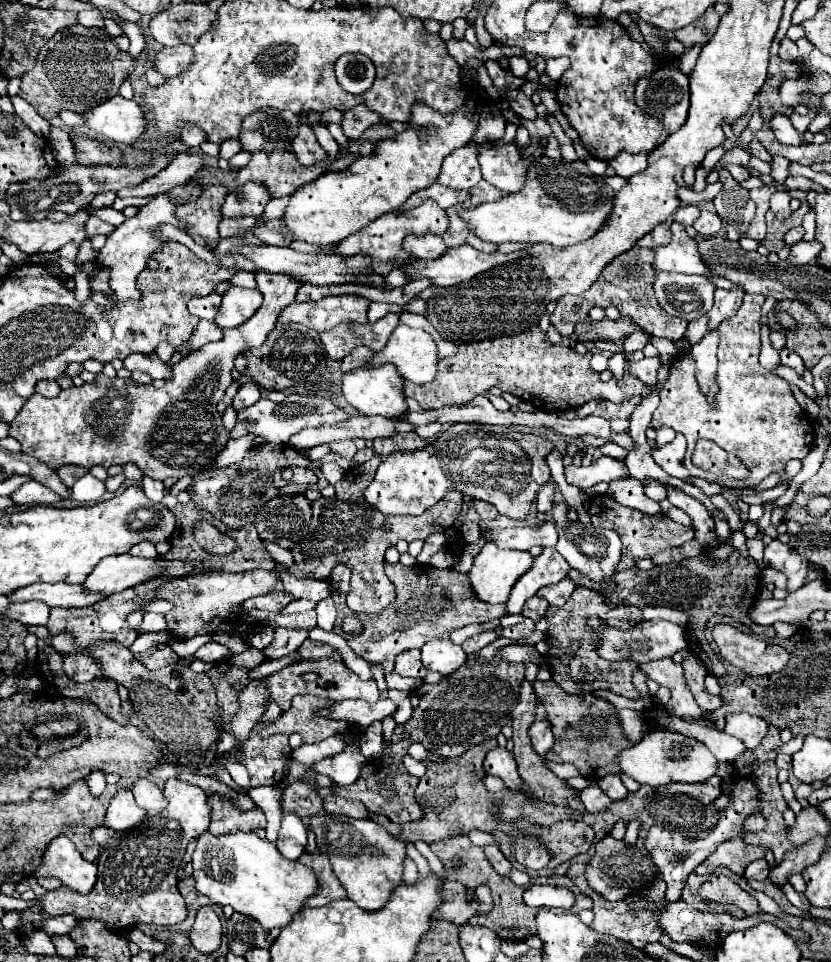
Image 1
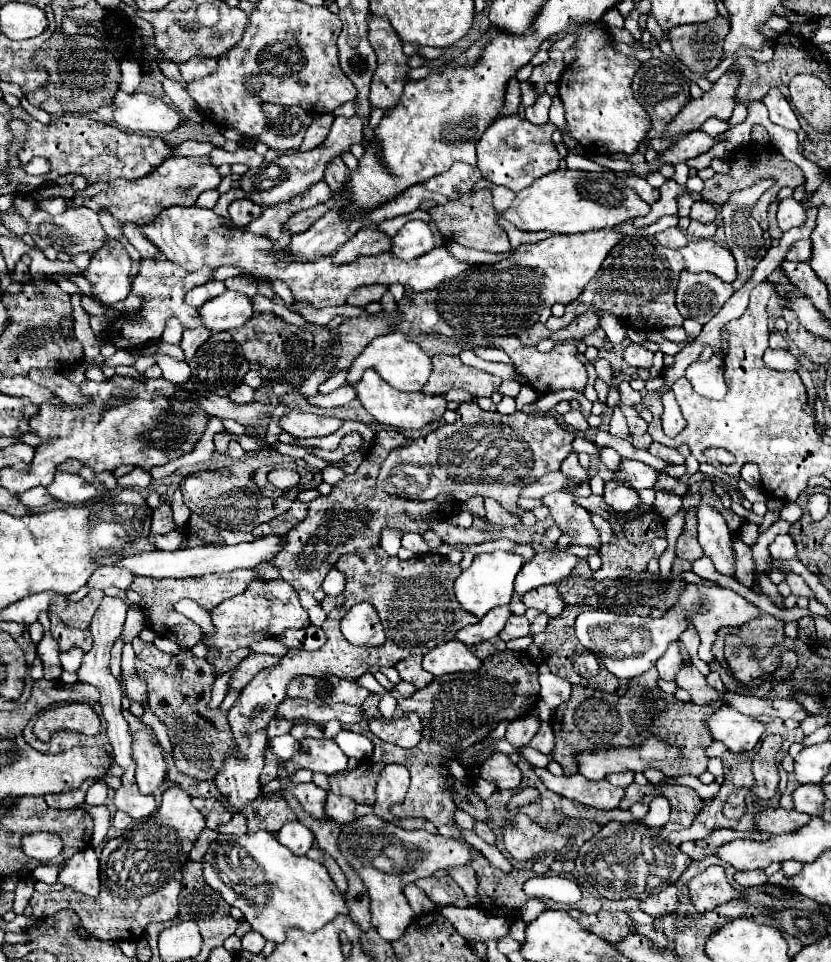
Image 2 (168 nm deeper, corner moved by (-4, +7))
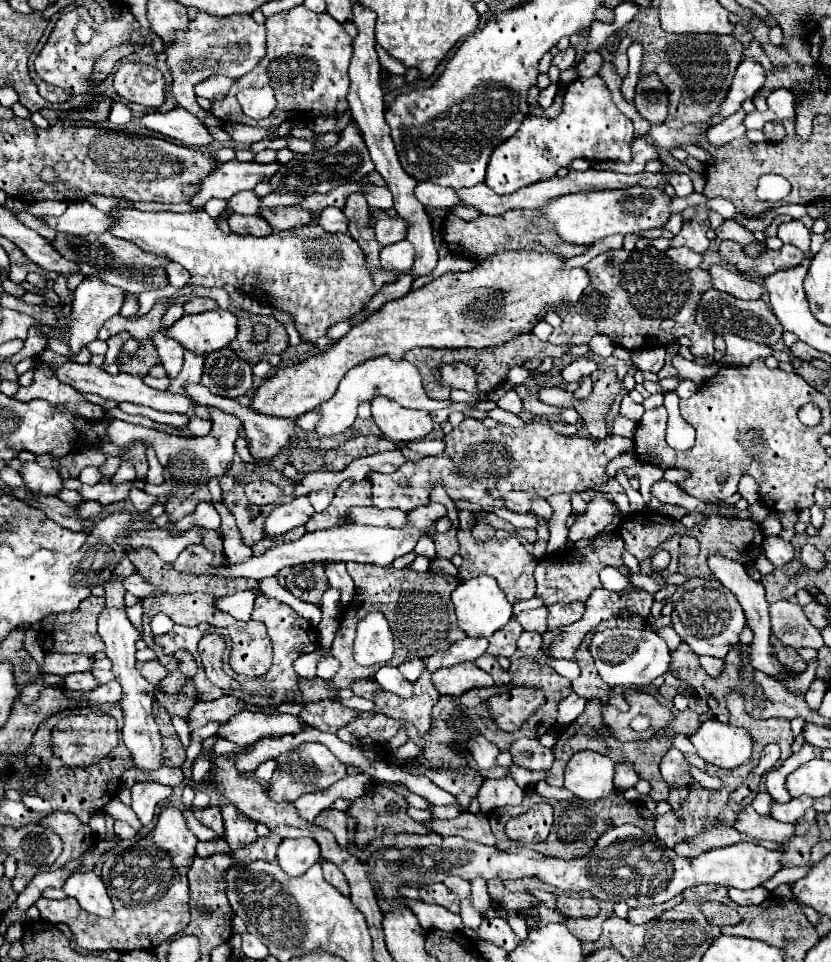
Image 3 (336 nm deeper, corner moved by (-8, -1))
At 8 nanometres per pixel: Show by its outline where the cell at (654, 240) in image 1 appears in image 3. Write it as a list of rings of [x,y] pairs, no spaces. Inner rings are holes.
[[[678,247],[678,249],[668,249],[666,251],[666,255],[674,261],[674,263],[680,263],[680,265],[684,265],[686,269],[696,269],[696,267],[700,267],[700,263],[702,263],[702,255],[698,255],[698,253],[694,253],[692,249],[688,249],[688,247]]]

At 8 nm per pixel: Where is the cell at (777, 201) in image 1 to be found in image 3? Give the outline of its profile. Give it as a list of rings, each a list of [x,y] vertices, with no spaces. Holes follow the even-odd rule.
[[[798,219],[782,223],[778,227],[778,239],[782,243],[798,247],[804,253],[804,261],[812,259],[812,255],[810,255],[810,231]]]

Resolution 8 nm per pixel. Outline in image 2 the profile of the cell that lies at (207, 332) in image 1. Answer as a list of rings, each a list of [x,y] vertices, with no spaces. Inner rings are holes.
[[[202,325],[196,327],[196,329],[186,329],[186,331],[184,331],[184,337],[182,337],[180,347],[182,347],[184,355],[186,355],[186,361],[192,359],[192,355],[196,353],[196,349],[198,349],[208,337],[210,337],[210,331],[206,331],[206,327],[202,327]]]

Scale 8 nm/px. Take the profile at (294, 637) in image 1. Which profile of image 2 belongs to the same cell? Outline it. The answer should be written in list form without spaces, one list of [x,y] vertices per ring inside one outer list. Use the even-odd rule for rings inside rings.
[[[252,653],[252,655],[248,655],[240,665],[238,665],[238,669],[232,673],[232,687],[234,689],[238,689],[238,691],[242,691],[244,687],[246,687],[246,683],[258,673],[258,671],[262,671],[262,669],[266,669],[266,667],[274,667],[276,663],[280,661],[280,657],[276,657],[276,655],[258,655],[258,653]]]

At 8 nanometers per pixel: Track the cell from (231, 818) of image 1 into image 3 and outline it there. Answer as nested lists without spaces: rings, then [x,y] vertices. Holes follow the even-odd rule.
[[[206,807],[206,809],[196,809],[194,811],[196,819],[200,823],[204,823],[206,827],[210,827],[218,837],[224,835],[224,823],[222,823],[222,815],[218,807]]]

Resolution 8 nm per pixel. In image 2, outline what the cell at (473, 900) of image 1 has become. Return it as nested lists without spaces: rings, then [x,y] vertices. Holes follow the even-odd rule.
[[[424,877],[424,879],[418,879],[416,885],[428,895],[428,899],[436,905],[436,907],[446,907],[446,905],[458,905],[458,897],[464,897],[464,891],[462,887],[452,879],[452,877]]]

